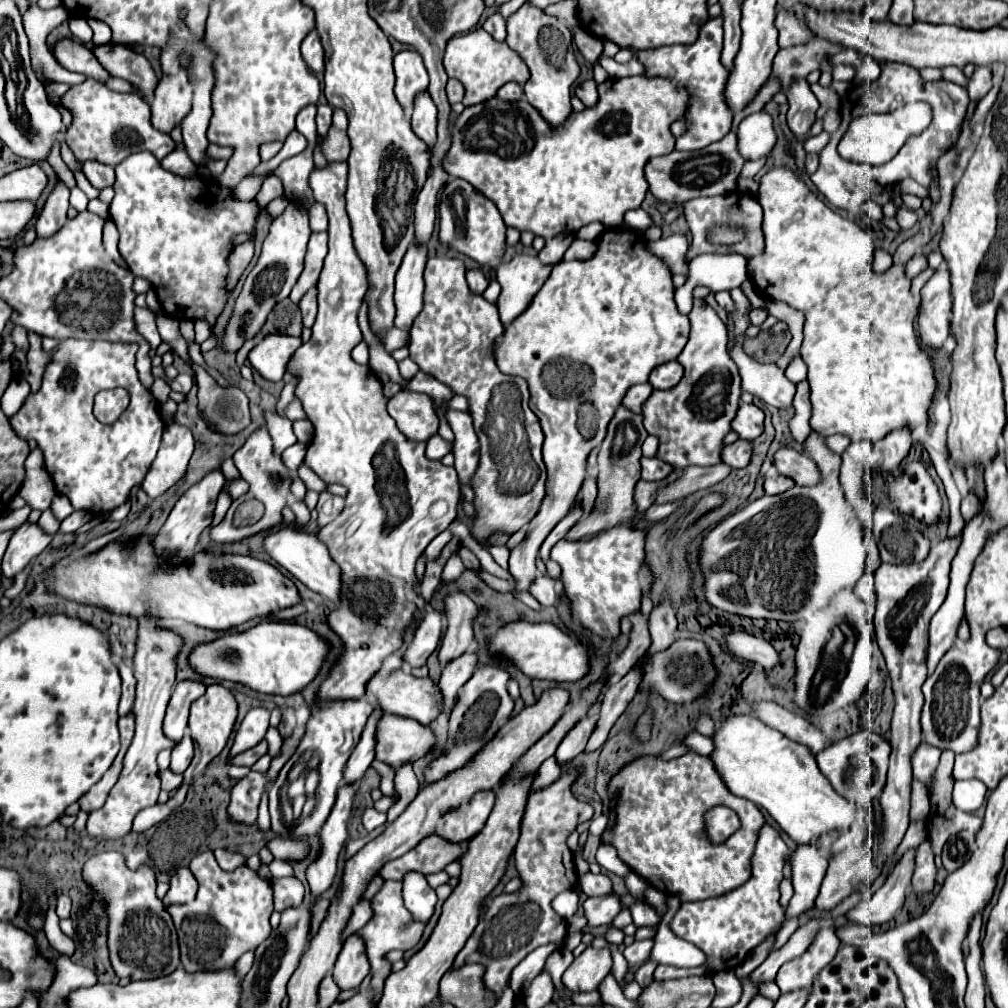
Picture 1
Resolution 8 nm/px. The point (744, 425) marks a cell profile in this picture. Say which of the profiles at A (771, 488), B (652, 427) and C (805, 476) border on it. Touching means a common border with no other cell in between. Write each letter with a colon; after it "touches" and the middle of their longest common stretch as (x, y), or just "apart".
A: apart
B: touches (735, 416)
C: apart

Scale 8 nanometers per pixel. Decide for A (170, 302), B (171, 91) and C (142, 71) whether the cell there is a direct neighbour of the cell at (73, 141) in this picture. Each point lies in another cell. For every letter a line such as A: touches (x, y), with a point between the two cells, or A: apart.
A: touches (139, 152)
B: touches (151, 122)
C: touches (142, 97)

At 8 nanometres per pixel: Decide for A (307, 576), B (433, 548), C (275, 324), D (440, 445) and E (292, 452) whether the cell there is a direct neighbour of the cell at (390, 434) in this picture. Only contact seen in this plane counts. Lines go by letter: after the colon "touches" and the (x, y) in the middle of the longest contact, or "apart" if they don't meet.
A: touches (336, 564)
B: touches (433, 538)
C: touches (277, 333)
D: touches (427, 455)
E: touches (305, 452)

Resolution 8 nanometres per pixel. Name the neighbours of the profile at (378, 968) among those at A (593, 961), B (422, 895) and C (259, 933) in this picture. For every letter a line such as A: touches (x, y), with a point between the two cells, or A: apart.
A: apart
B: touches (408, 907)
C: apart

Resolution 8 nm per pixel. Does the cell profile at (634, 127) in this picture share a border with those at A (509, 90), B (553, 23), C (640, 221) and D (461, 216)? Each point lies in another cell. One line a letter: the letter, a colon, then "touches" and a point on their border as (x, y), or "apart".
A: touches (508, 100)
B: touches (544, 117)
C: touches (629, 210)
D: touches (484, 196)

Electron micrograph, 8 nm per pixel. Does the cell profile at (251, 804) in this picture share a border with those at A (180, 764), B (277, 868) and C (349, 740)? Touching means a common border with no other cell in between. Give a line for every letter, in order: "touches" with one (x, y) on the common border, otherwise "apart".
A: apart
B: apart
C: touches (286, 762)

